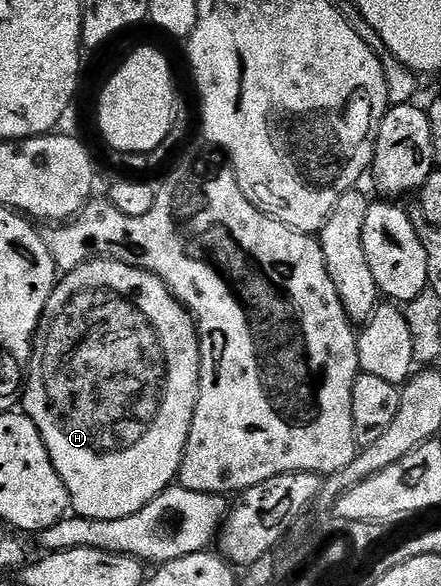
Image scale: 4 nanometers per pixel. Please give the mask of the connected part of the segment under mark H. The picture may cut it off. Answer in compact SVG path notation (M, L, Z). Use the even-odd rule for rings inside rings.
M96 259L85 262L72 273L63 273L56 280L55 290L39 321L39 330L35 333L31 364L27 366L25 384L21 390L21 409L29 419L33 419L33 423L37 423L37 431L41 431L41 439L49 451L49 459L53 459L53 467L57 475L61 475L67 488L74 516L89 519L125 519L141 511L141 507L157 499L161 491L173 484L179 476L183 452L187 450L189 431L197 407L200 375L201 351L195 318L188 313L187 306L171 294L171 289L157 275L120 261Z

